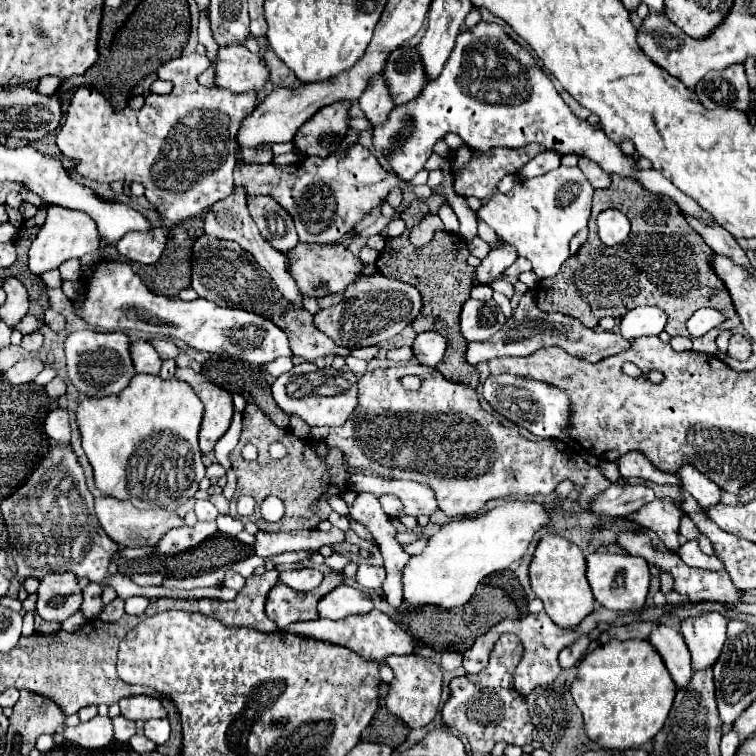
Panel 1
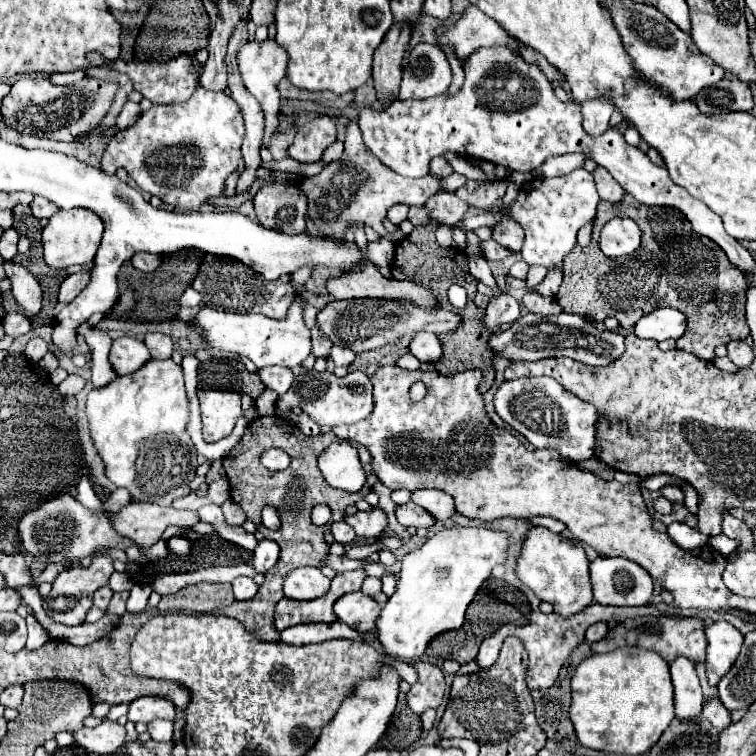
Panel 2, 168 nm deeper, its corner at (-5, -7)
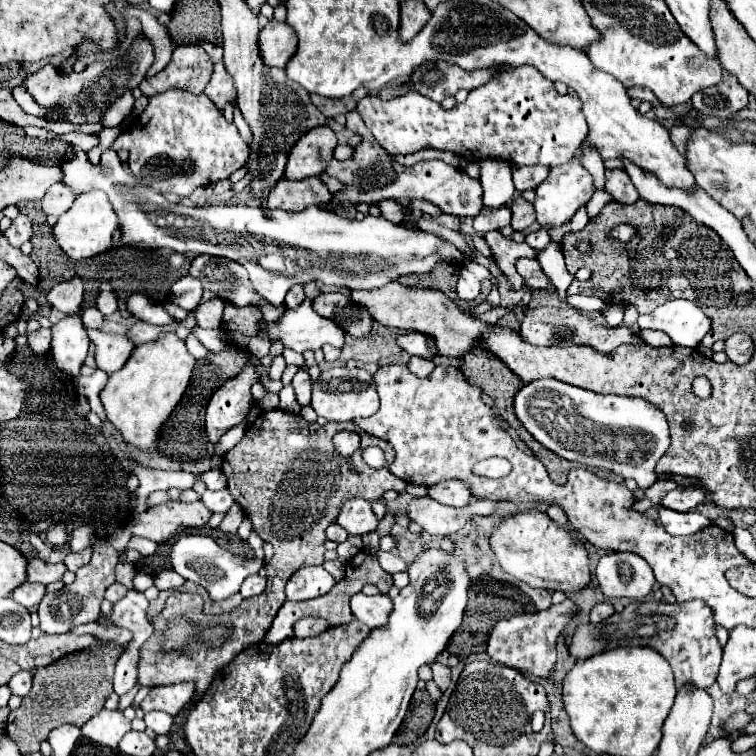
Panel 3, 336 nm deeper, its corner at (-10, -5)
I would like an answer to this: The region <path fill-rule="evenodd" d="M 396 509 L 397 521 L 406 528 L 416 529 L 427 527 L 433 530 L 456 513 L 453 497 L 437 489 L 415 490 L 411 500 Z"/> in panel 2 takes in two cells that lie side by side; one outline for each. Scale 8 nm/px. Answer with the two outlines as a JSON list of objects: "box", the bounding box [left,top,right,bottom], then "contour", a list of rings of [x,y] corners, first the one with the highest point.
[{"box":[410,490,456,524],"contour":[[[415,490],[411,494],[410,501],[429,512],[437,524],[442,524],[442,522],[451,519],[456,513],[453,497],[441,490]]]},{"box":[396,501,438,530],"contour":[[[411,501],[398,505],[396,509],[397,521],[406,528],[416,527],[416,529],[420,529],[421,527],[427,527],[433,530],[438,525],[429,512]]]}]

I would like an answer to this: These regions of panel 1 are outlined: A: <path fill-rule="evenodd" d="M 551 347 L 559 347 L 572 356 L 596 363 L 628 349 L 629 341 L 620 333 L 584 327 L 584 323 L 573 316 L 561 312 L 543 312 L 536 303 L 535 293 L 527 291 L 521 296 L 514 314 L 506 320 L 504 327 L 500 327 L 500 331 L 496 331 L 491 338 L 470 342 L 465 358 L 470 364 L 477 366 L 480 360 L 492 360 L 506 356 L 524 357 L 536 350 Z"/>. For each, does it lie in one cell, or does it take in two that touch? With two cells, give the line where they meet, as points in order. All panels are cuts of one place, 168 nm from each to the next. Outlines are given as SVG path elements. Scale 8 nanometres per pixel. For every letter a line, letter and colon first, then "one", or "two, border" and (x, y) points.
A: one

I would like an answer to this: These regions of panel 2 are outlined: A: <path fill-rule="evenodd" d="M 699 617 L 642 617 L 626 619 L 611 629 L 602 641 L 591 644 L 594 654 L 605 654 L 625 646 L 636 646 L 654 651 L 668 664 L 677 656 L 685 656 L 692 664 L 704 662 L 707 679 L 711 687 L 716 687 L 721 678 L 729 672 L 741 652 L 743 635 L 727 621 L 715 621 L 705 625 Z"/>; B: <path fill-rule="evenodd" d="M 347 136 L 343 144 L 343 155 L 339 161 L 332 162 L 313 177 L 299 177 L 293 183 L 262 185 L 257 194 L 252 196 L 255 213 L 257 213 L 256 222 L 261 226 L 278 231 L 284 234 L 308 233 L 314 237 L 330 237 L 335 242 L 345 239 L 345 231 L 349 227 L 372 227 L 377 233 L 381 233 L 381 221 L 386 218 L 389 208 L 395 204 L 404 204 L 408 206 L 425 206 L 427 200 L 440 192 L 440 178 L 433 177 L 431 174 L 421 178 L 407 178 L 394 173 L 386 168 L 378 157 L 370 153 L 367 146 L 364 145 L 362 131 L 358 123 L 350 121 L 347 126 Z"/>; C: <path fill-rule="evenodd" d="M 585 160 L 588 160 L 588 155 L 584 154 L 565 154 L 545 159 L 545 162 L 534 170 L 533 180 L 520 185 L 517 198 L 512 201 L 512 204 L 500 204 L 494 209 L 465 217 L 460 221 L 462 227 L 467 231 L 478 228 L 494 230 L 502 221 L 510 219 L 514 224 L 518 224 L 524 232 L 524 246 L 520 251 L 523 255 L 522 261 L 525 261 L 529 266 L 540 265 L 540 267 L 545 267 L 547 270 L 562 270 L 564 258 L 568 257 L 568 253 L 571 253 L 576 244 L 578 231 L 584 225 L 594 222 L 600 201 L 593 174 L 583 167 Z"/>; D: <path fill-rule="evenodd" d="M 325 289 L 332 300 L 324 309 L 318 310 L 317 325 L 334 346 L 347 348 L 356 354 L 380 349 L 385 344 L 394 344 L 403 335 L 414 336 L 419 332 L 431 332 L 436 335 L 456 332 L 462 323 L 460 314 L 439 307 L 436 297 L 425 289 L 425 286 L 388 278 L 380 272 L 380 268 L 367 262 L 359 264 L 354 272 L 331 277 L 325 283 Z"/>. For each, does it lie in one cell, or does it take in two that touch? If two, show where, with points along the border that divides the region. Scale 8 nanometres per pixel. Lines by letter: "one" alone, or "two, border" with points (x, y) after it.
A: two, border (706, 625), (703, 628), (706, 639), (704, 661)
B: two, border (292, 183), (301, 191), (306, 200), (306, 231)
C: two, border (582, 167), (557, 177), (534, 177)
D: two, border (332, 300), (377, 297), (382, 299), (407, 299), (419, 307), (432, 308), (438, 306)

